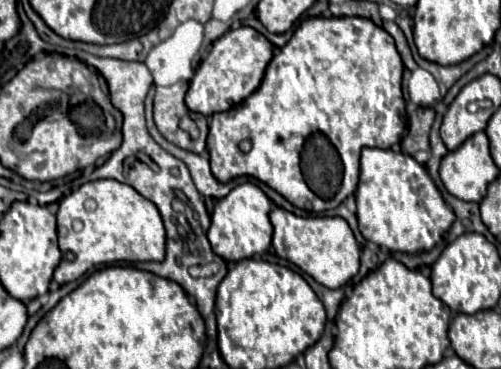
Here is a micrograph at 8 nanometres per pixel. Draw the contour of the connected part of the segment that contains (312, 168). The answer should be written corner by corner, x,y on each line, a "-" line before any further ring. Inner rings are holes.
307,17
293,37
267,65
265,77
243,103
225,113
215,113
209,125
207,151
217,181
249,175
267,183
295,207
327,211
355,193
359,181
359,149
389,149
405,137
407,115
401,93
403,63
393,37
365,17

